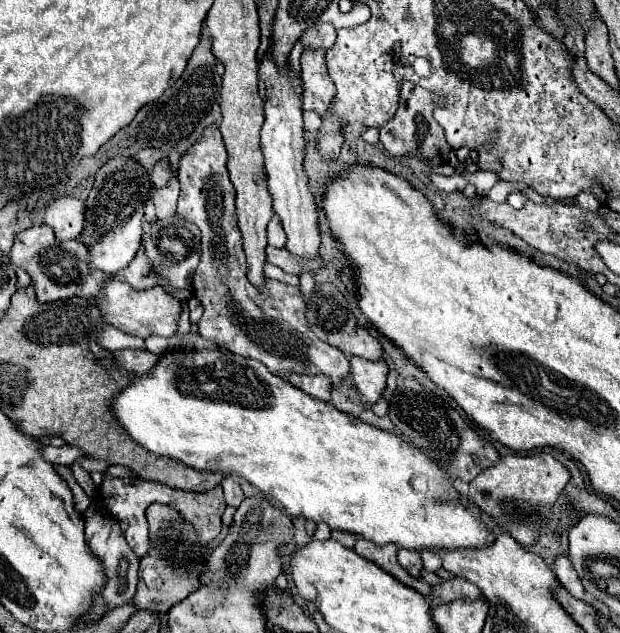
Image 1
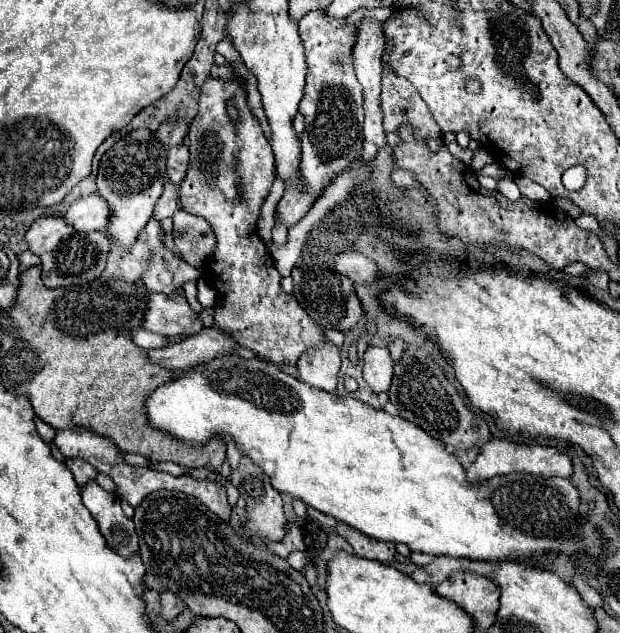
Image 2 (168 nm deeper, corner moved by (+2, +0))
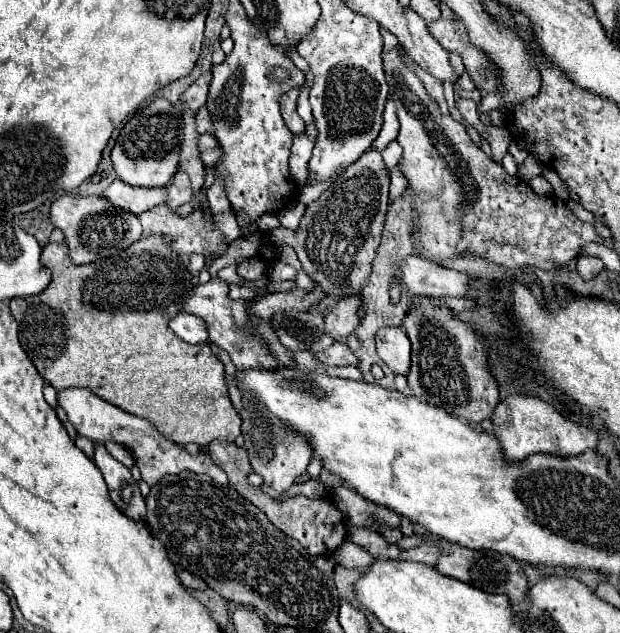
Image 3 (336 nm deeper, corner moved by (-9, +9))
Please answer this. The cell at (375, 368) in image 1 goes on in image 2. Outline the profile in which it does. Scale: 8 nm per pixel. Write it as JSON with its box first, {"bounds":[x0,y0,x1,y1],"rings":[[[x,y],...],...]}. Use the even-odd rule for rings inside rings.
{"bounds":[362,347,392,393],"rings":[[[368,347],[364,353],[362,377],[370,385],[372,393],[384,393],[392,381],[392,359],[386,347]]]}

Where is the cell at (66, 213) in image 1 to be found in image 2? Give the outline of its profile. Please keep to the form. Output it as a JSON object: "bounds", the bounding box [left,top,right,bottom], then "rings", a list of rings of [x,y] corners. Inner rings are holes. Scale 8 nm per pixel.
{"bounds":[62,195,110,231],"rings":[[[98,195],[76,199],[70,209],[62,215],[76,231],[102,231],[108,223],[110,209],[104,199]]]}

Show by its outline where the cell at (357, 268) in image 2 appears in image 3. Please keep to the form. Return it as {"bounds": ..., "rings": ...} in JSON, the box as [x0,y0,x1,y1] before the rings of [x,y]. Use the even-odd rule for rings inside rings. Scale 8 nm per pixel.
{"bounds":[401,256,471,296],"rings":[[[409,256],[401,264],[401,282],[409,288],[411,294],[425,294],[425,296],[465,296],[471,288],[471,276],[459,270],[443,268],[431,264],[425,258]]]}

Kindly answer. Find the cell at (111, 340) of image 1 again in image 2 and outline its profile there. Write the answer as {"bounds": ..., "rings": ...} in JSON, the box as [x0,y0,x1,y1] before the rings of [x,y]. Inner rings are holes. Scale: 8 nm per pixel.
{"bounds":[132,329,168,349],"rings":[[[136,329],[132,333],[132,343],[138,345],[138,347],[142,347],[142,349],[152,349],[152,347],[164,347],[164,345],[168,345],[168,339],[156,335],[156,333],[150,333],[146,329]]]}

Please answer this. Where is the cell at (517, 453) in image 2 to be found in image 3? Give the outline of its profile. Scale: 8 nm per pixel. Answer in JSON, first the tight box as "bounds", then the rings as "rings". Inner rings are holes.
{"bounds":[493,394,597,460],"rings":[[[511,394],[497,404],[493,416],[493,430],[501,442],[507,460],[523,460],[531,454],[557,454],[563,458],[579,456],[589,448],[597,446],[597,432],[581,426],[573,420],[567,420],[561,412],[555,410],[549,402],[533,394]]]}

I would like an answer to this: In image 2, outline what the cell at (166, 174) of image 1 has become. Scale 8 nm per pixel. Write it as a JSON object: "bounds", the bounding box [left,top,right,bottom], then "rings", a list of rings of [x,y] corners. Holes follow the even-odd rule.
{"bounds":[166,145,188,185],"rings":[[[178,145],[178,147],[168,149],[166,173],[168,173],[168,179],[174,185],[180,185],[180,181],[186,175],[186,167],[188,167],[188,147],[186,145]]]}

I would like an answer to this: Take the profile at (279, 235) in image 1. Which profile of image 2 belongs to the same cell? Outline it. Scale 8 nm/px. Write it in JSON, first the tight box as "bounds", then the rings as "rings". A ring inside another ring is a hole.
{"bounds":[276,11,364,229],"rings":[[[310,11],[306,13],[306,17],[298,23],[298,33],[304,45],[304,53],[306,53],[306,63],[308,63],[308,75],[306,75],[306,87],[304,87],[304,97],[300,101],[298,111],[304,115],[306,119],[306,129],[300,137],[302,143],[302,177],[306,183],[306,193],[300,193],[296,187],[288,187],[284,191],[284,197],[278,203],[278,211],[276,217],[282,225],[286,225],[286,229],[294,227],[312,207],[312,201],[316,201],[316,197],[322,193],[322,189],[334,179],[336,173],[344,171],[346,167],[350,167],[350,163],[360,155],[362,151],[362,121],[364,121],[364,113],[362,113],[362,87],[356,81],[354,75],[354,65],[352,65],[352,47],[354,47],[354,33],[356,27],[344,27],[344,21],[328,21],[324,11]]]}

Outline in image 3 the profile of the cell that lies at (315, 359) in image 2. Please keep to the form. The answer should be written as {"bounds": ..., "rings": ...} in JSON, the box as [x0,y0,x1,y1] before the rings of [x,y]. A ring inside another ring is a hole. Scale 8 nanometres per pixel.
{"bounds":[325,296,363,342],"rings":[[[349,296],[349,300],[337,300],[333,302],[331,310],[325,316],[325,324],[327,324],[327,332],[337,340],[337,342],[345,342],[347,336],[351,332],[355,332],[357,324],[359,324],[359,316],[357,310],[361,308],[363,296]]]}

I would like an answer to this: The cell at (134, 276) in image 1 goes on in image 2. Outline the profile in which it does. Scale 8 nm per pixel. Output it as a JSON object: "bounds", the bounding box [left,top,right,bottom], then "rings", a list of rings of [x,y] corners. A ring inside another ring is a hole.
{"bounds":[142,217,200,293],"rings":[[[152,217],[144,227],[146,245],[150,247],[150,259],[146,263],[146,271],[142,273],[142,283],[154,293],[174,293],[188,281],[198,281],[200,271],[186,265],[182,259],[170,253],[164,245],[164,231],[158,221]]]}

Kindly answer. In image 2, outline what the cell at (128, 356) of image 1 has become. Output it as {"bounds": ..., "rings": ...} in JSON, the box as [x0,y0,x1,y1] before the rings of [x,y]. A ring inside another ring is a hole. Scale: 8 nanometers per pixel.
{"bounds":[146,327,236,373],"rings":[[[204,327],[200,333],[190,335],[180,343],[166,345],[166,349],[146,351],[146,357],[154,365],[166,367],[176,373],[200,363],[208,363],[218,355],[232,353],[234,347],[236,341],[230,335],[224,335],[222,331],[216,331],[212,327]]]}

